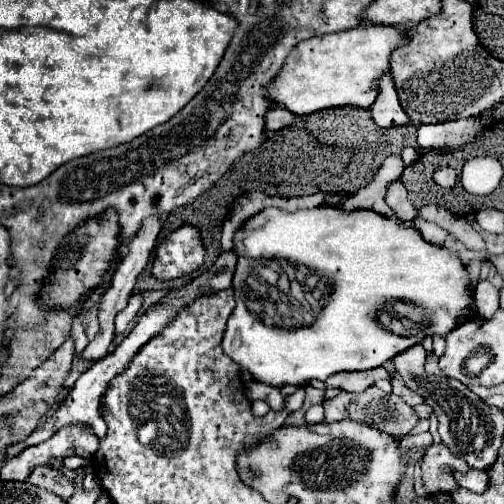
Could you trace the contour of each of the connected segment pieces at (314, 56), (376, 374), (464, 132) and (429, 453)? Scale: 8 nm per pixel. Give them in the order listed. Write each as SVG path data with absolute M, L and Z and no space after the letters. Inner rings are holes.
M359 25L355 29L311 37L293 47L279 75L267 85L267 99L287 107L295 115L309 115L319 109L355 105L369 109L375 101L379 75L389 71L389 55L405 37L407 29L387 25Z
M375 367L375 369L367 369L367 371L343 371L337 375L331 375L331 379L327 381L313 380L310 385L318 389L337 388L349 393L359 393L363 389L367 389L369 385L373 385L377 379L391 379L393 373L387 371L385 367Z
M473 117L449 121L449 123L435 123L435 125L419 125L417 129L417 143L421 149L459 149L467 143L475 141L483 131L483 121Z
M441 443L427 447L425 457L423 457L423 481L429 491L429 495L437 493L451 493L457 489L453 471L465 473L469 467L459 459L457 455L451 455L447 447Z

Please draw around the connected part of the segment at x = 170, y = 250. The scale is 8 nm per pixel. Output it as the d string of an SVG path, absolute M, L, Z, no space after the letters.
M183 225L163 237L155 249L151 275L161 281L183 277L203 265L205 249L195 227Z

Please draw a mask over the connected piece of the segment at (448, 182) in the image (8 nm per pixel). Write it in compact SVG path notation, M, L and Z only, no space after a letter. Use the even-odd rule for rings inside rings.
M439 167L439 169L433 173L433 181L435 181L439 187L453 187L455 181L457 181L457 171L451 169L451 167Z

